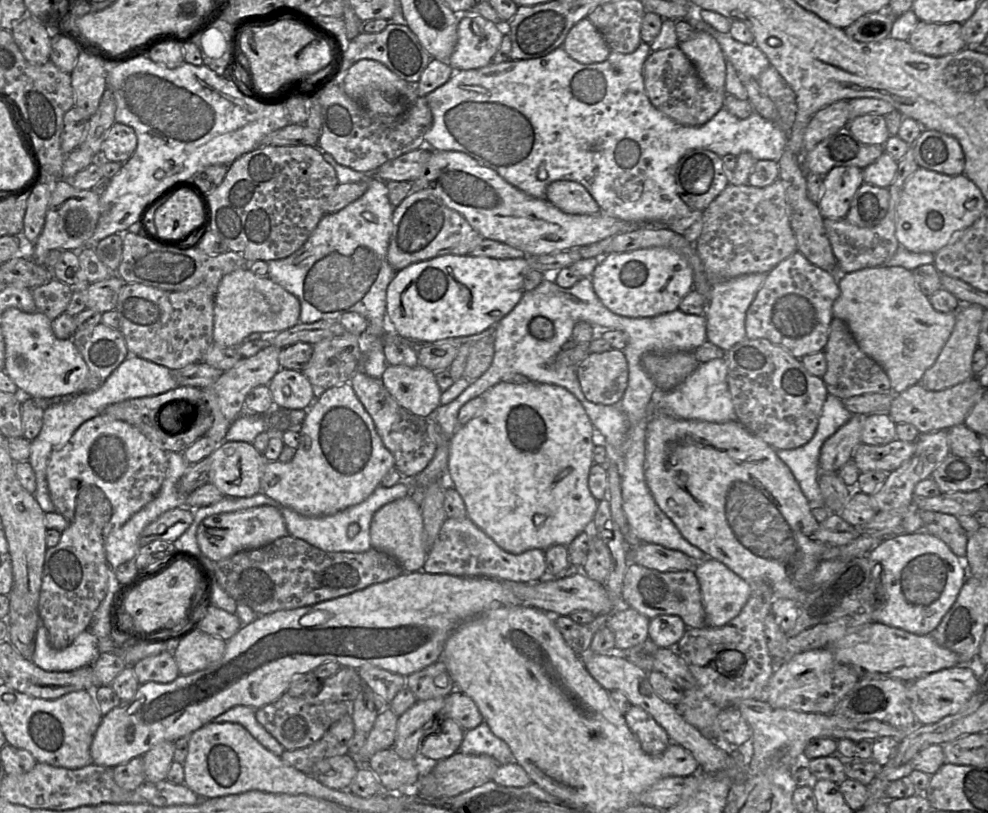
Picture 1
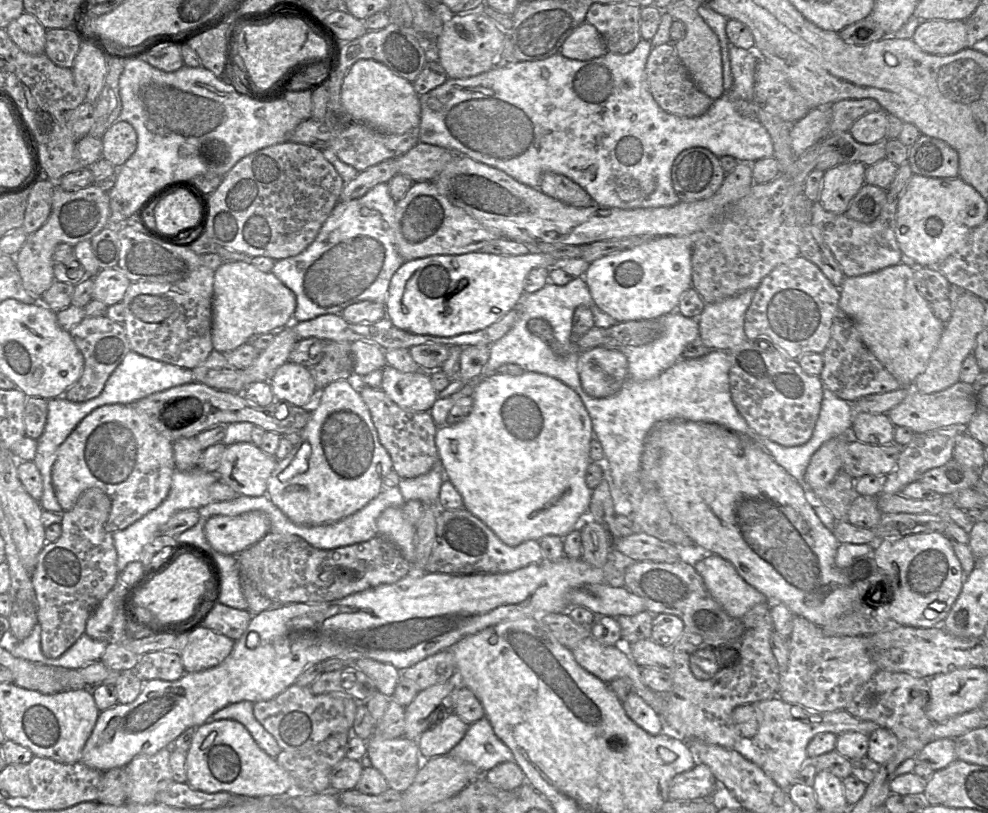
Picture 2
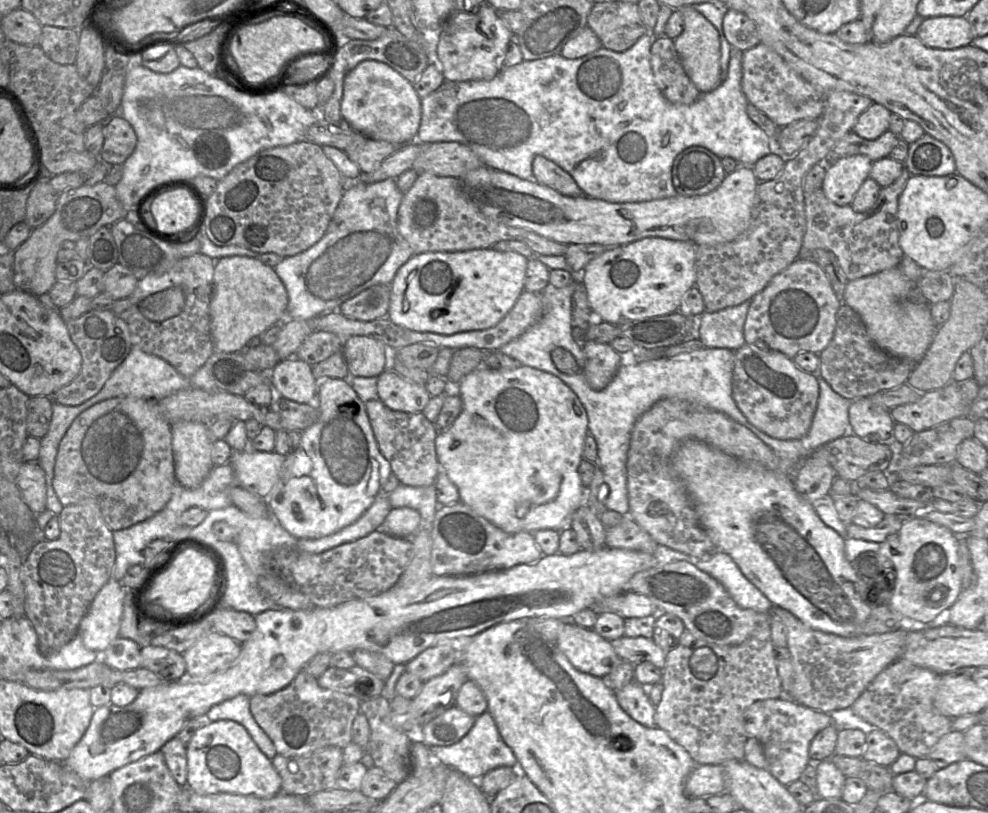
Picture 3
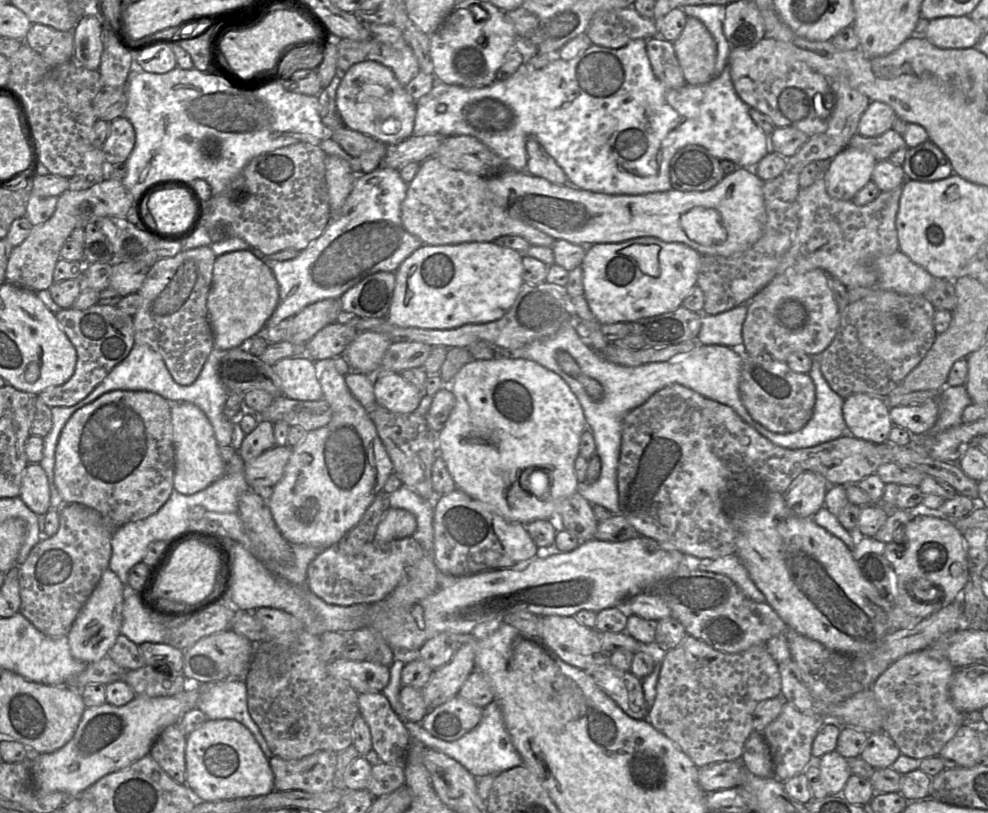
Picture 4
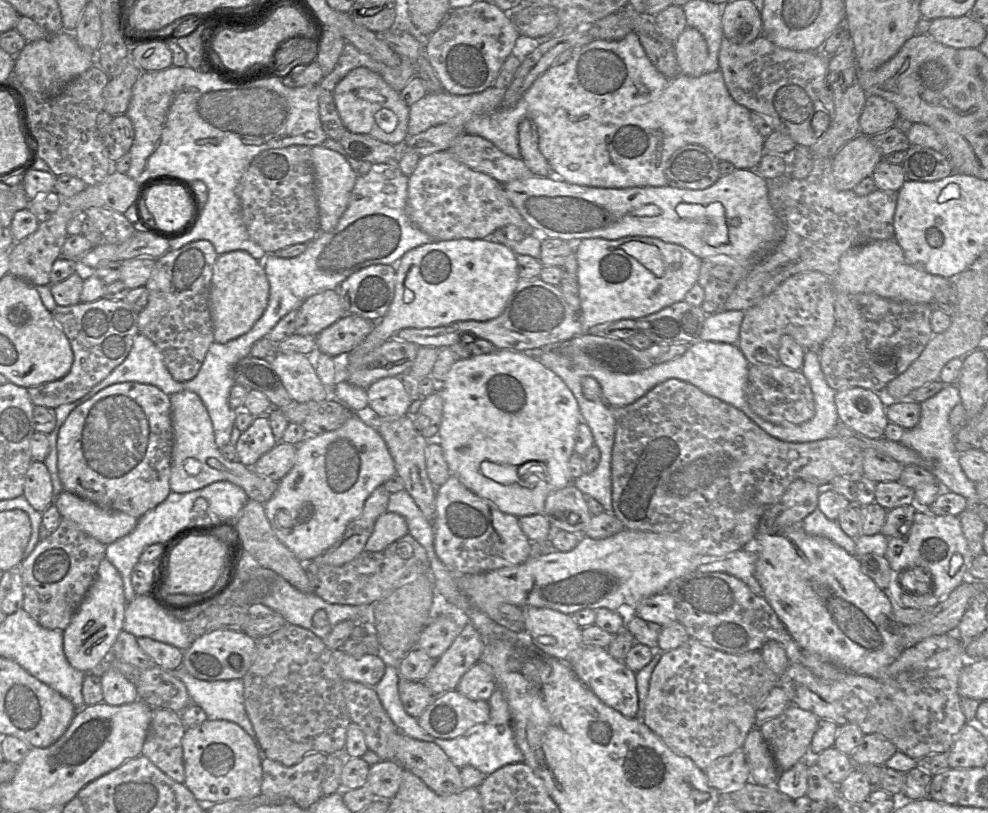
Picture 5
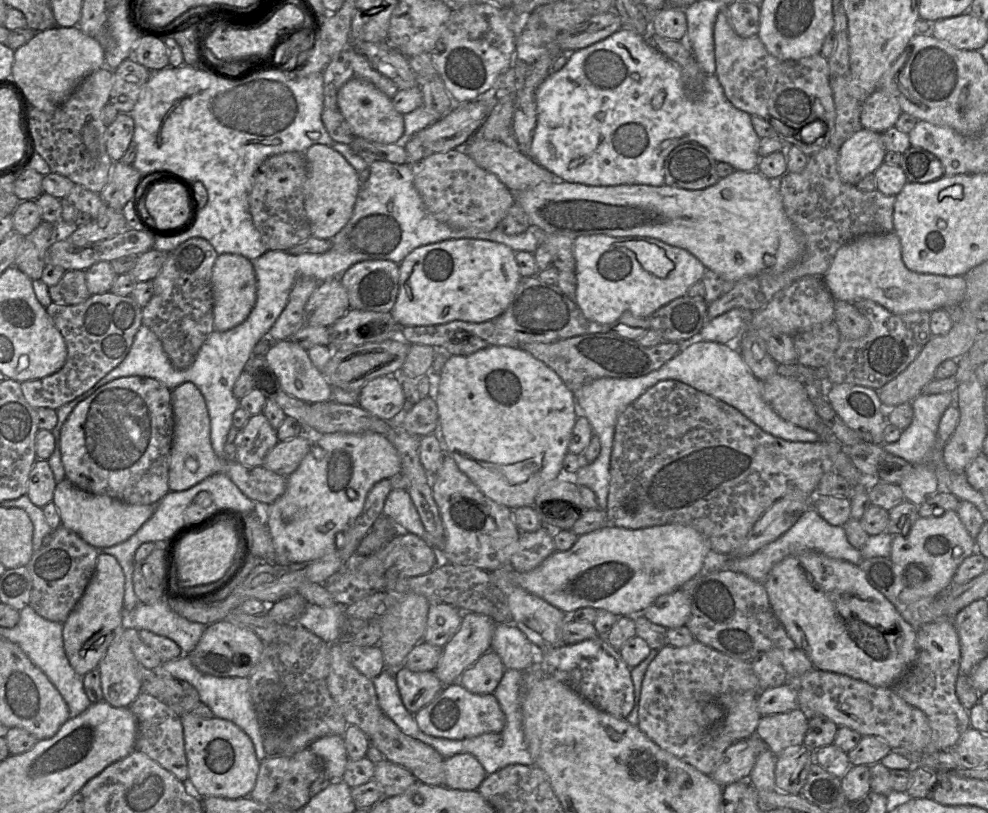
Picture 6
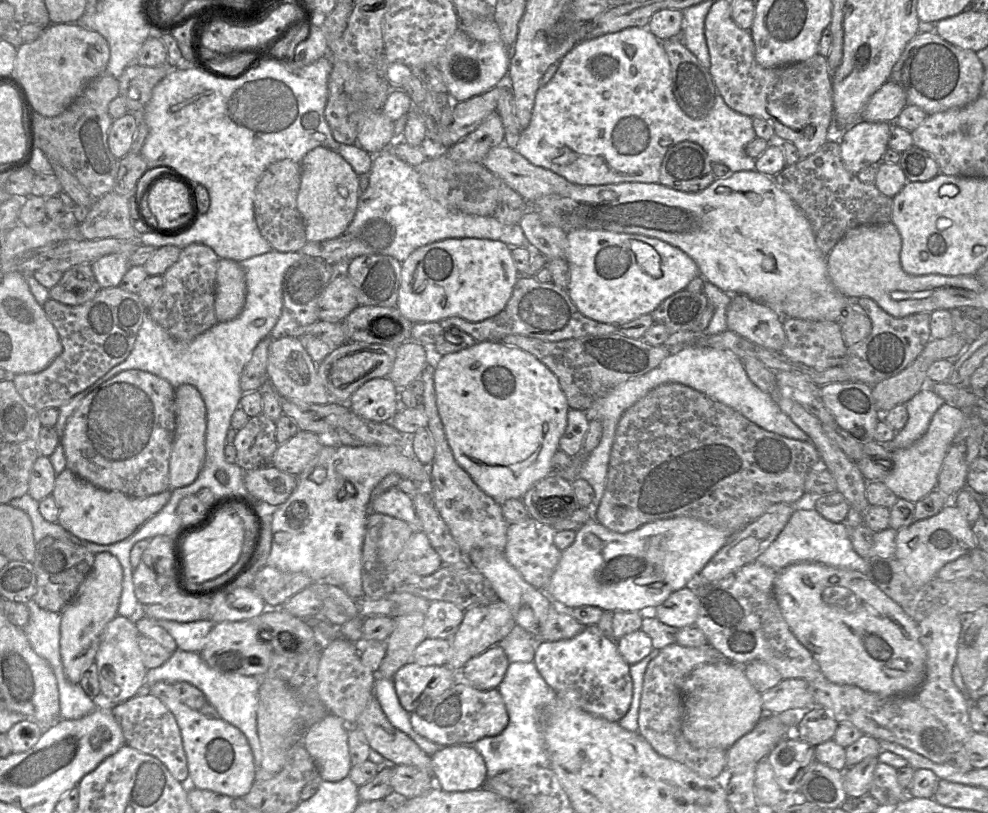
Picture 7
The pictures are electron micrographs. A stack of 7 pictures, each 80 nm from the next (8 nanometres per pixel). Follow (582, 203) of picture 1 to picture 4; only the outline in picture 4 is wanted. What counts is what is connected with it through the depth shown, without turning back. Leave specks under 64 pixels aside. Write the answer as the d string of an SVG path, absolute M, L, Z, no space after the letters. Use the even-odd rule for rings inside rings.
M535 137L526 141L527 167L525 172L536 177L544 178L557 185L568 184L568 177L556 161L546 153Z

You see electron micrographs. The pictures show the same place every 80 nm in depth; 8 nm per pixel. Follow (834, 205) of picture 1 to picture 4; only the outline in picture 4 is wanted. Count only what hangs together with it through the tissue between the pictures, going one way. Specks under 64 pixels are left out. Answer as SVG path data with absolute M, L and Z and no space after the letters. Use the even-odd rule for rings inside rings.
M847 146L827 162L827 193L838 200L852 200L858 191L872 180L877 162L878 160L870 153Z

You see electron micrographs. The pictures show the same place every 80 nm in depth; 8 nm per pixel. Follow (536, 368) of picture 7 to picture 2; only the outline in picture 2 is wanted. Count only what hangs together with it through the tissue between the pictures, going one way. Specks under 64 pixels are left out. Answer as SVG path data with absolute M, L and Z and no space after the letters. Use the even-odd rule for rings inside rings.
M524 372L519 376L495 373L477 384L472 394L473 408L460 423L453 426L439 427L435 437L438 460L449 480L462 497L464 508L484 522L506 545L514 547L527 540L539 541L546 535L564 538L578 527L586 518L592 491L587 487L585 476L590 459L590 444L594 438L591 418L579 395L563 382L536 372Z

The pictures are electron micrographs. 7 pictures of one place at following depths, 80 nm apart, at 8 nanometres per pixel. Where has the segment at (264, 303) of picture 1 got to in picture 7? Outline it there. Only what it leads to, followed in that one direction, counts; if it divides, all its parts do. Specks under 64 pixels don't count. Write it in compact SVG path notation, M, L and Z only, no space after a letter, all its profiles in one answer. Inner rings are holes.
M220 258L217 266L215 314L218 322L235 319L246 300L245 272L239 262Z

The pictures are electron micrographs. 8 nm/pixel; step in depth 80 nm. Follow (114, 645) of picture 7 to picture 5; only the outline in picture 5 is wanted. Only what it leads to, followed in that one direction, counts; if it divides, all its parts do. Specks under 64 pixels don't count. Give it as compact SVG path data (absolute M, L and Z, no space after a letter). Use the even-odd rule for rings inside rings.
M113 667L102 670L101 685L103 701L109 705L129 704L138 699L138 691L135 683L128 680Z

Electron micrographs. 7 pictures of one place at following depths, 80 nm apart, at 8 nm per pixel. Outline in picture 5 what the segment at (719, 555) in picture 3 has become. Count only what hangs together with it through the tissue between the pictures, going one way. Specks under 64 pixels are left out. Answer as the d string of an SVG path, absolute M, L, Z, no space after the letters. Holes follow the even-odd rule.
M751 546L728 553L716 559L715 562L700 565L696 568L701 573L724 572L743 581L750 590L763 596L763 590L755 577L757 553Z

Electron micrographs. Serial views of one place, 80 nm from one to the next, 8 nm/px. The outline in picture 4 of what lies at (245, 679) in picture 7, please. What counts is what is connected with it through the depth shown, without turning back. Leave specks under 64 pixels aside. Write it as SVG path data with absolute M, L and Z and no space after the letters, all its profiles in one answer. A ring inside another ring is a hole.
M230 679L198 685L197 706L209 720L233 719L254 736L265 757L274 755L247 706L247 689L243 679Z

